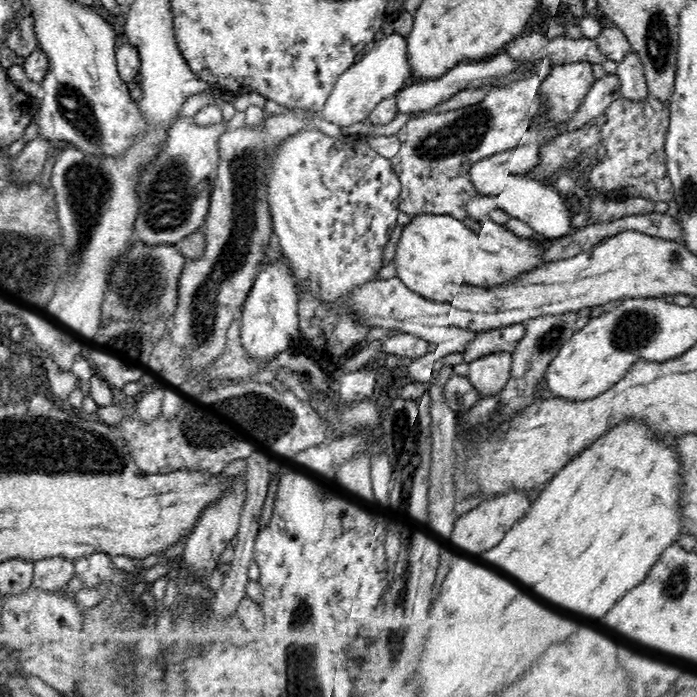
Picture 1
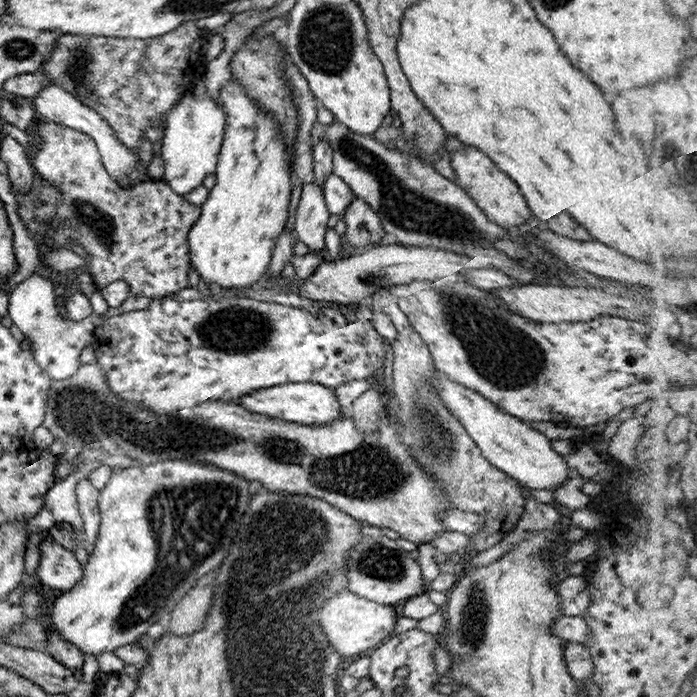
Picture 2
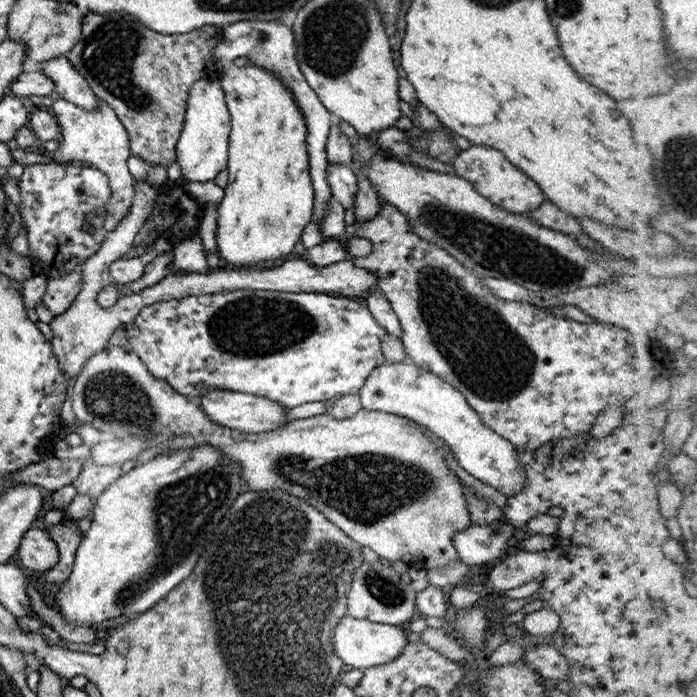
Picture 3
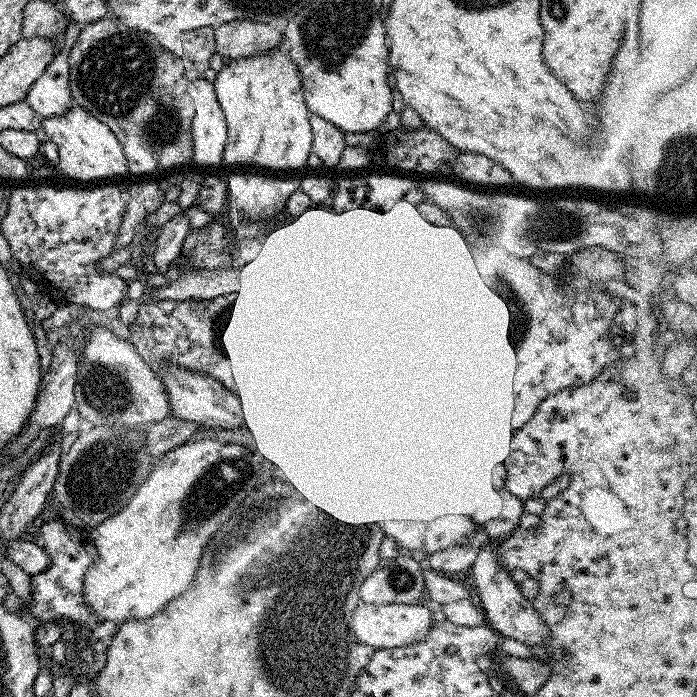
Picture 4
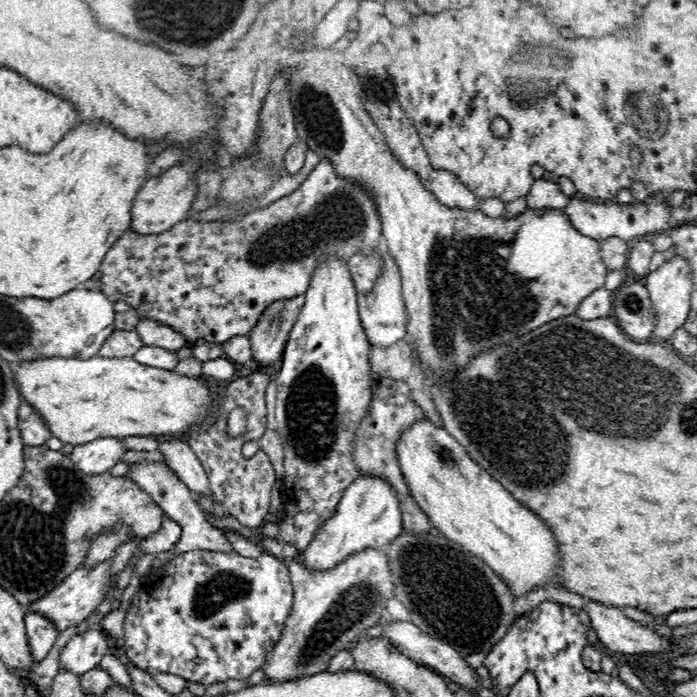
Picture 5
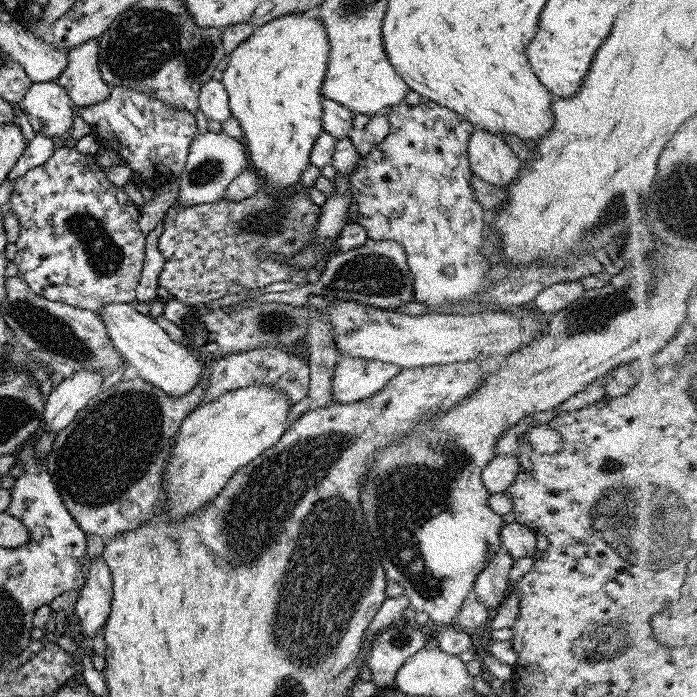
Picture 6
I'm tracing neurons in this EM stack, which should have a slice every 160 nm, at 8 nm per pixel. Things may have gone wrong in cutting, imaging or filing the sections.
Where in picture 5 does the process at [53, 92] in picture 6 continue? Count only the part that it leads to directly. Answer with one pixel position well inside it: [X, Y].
[83, 653]

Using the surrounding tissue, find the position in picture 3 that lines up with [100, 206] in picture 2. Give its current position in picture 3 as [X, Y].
[120, 203]

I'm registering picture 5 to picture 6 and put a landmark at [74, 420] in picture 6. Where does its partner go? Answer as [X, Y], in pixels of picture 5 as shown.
[421, 627]

